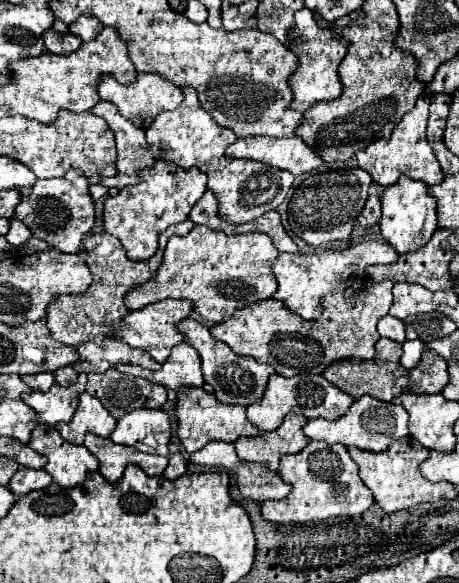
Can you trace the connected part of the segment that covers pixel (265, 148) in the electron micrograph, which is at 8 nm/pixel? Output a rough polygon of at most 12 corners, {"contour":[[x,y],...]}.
{"contour":[[299,136],[243,138],[229,156],[295,176],[323,164]]}

